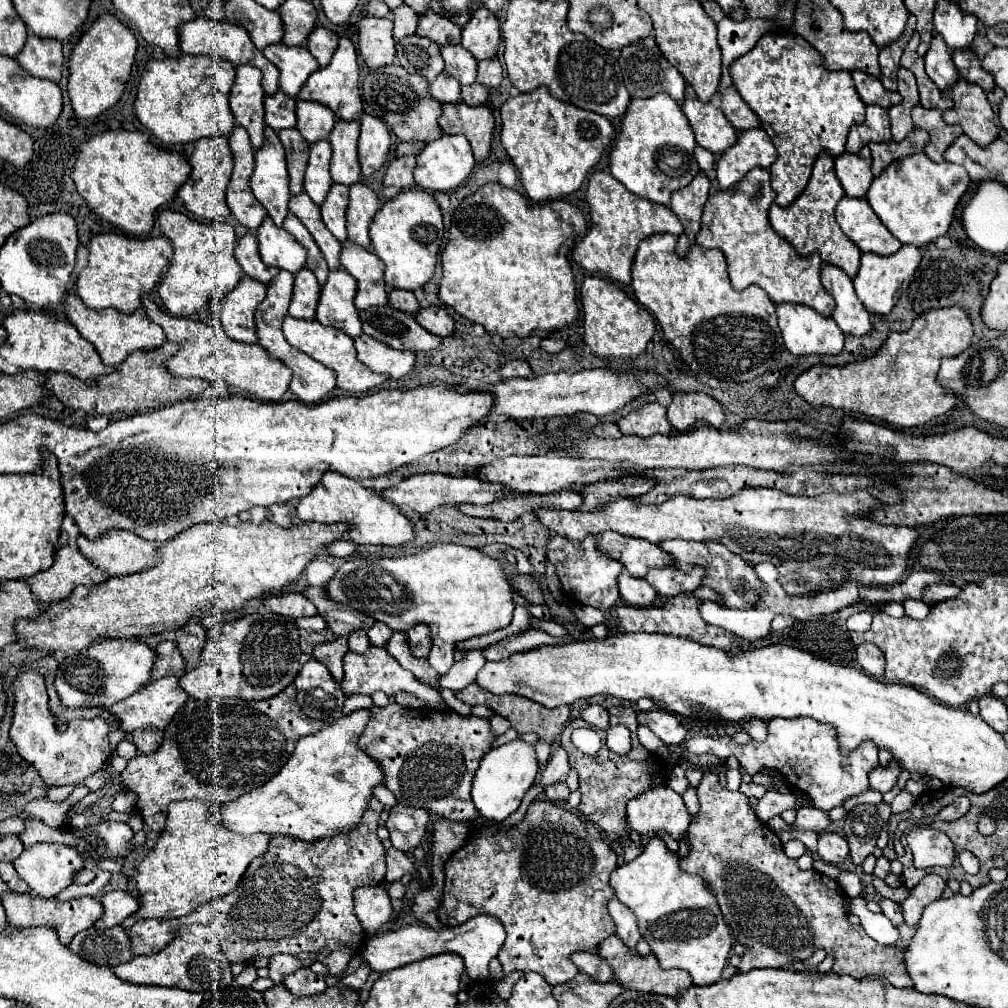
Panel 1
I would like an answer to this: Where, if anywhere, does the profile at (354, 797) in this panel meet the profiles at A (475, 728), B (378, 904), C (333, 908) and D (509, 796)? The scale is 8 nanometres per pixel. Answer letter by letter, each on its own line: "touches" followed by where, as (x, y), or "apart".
A: touches (367, 752)
B: apart
C: touches (326, 837)
D: apart

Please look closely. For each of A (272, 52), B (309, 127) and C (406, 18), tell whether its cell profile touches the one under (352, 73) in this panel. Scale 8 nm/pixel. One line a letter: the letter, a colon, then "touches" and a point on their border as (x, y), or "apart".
A: touches (306, 81)
B: touches (320, 104)
C: apart

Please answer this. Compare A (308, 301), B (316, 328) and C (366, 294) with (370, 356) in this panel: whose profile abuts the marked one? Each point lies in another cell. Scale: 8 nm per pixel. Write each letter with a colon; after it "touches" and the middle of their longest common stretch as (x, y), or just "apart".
A: apart
B: touches (366, 365)
C: apart

